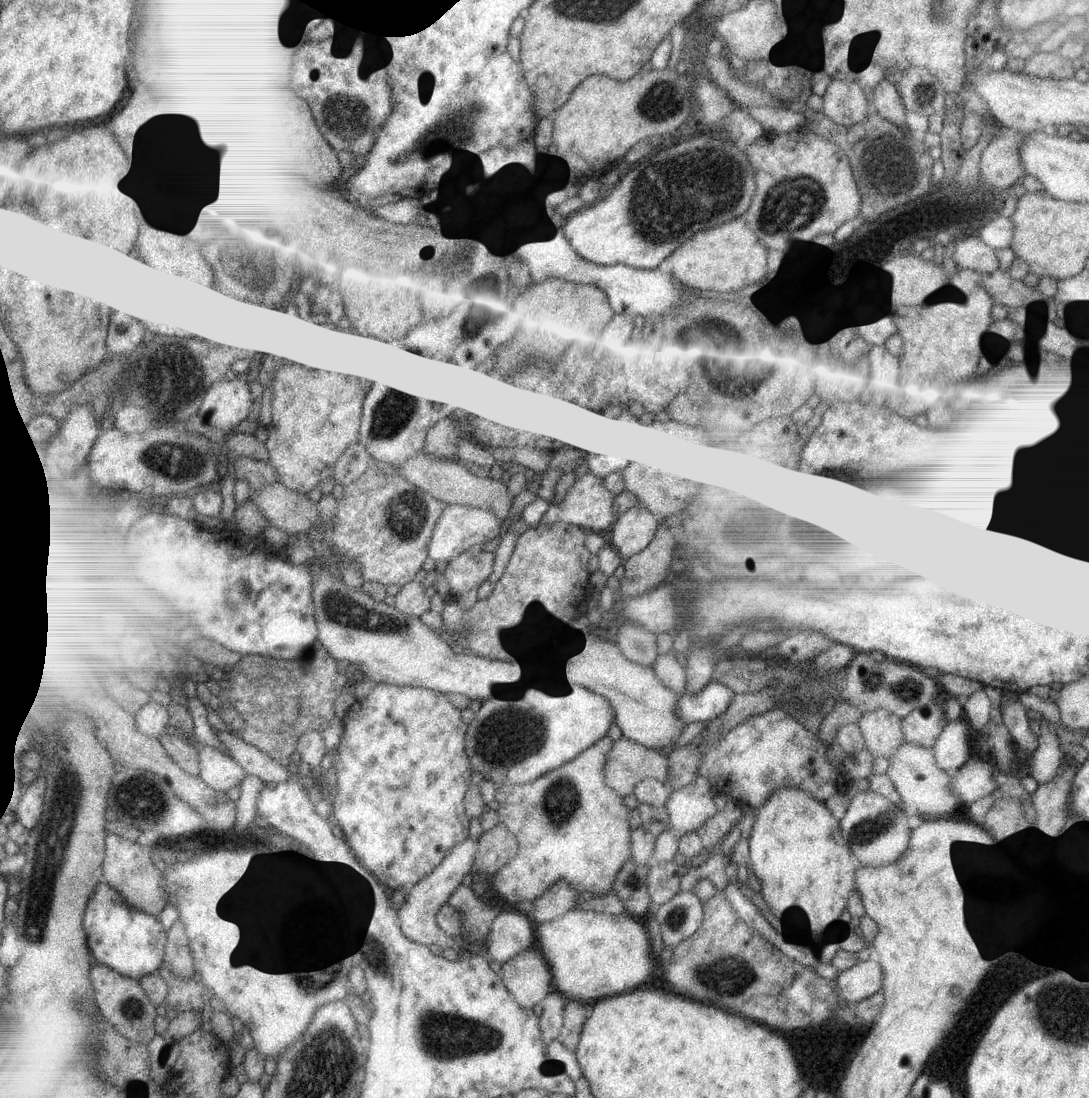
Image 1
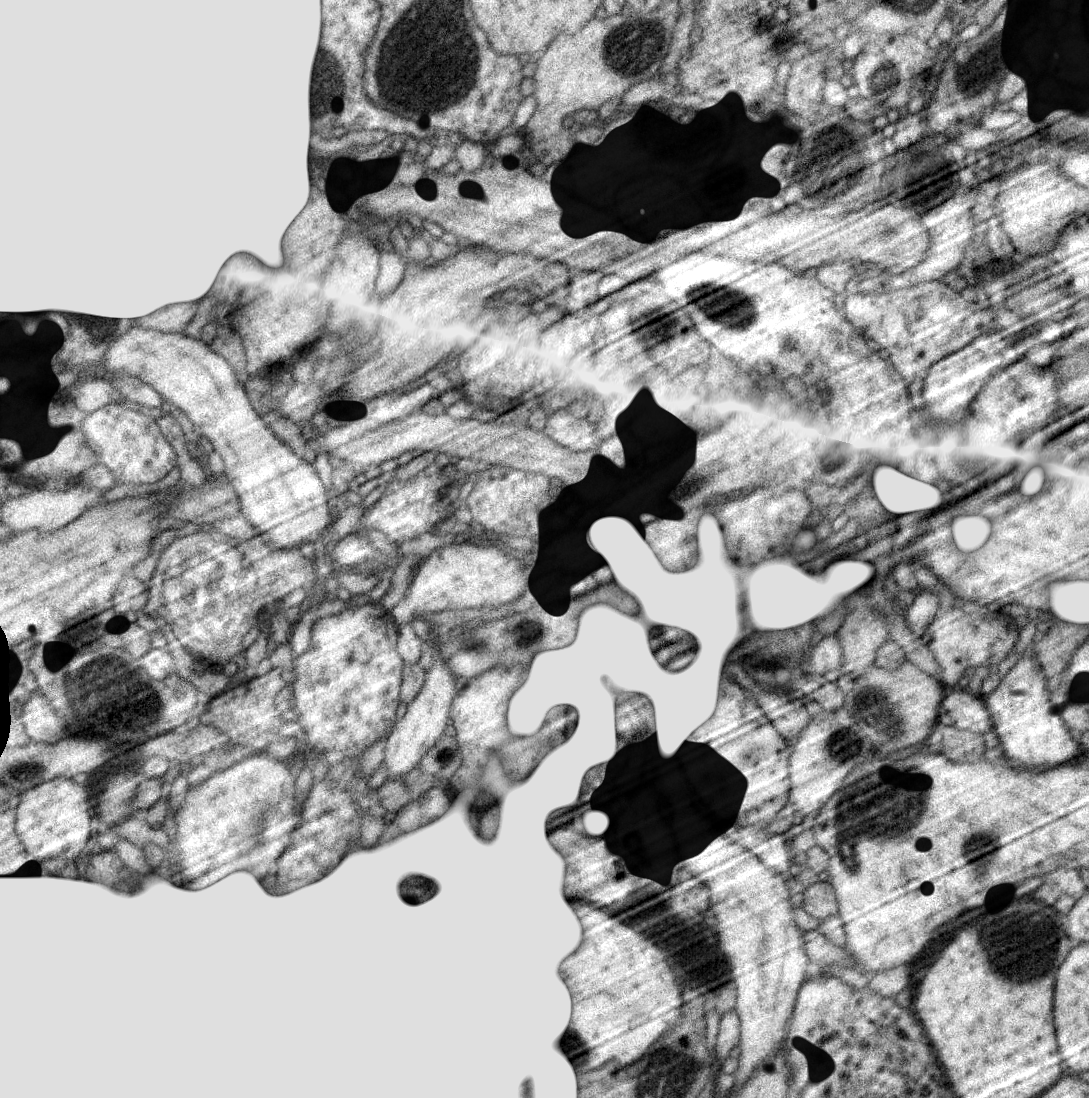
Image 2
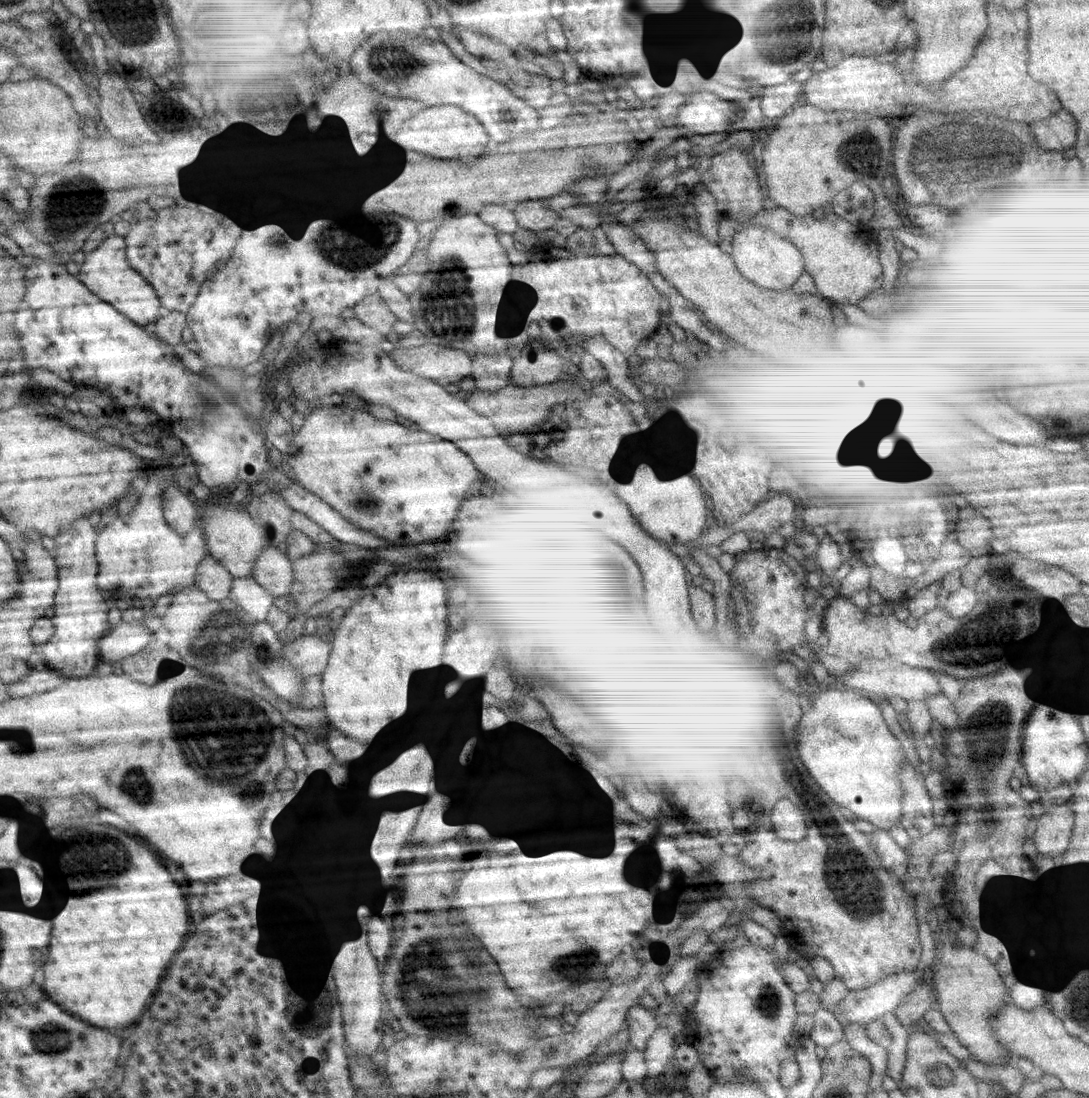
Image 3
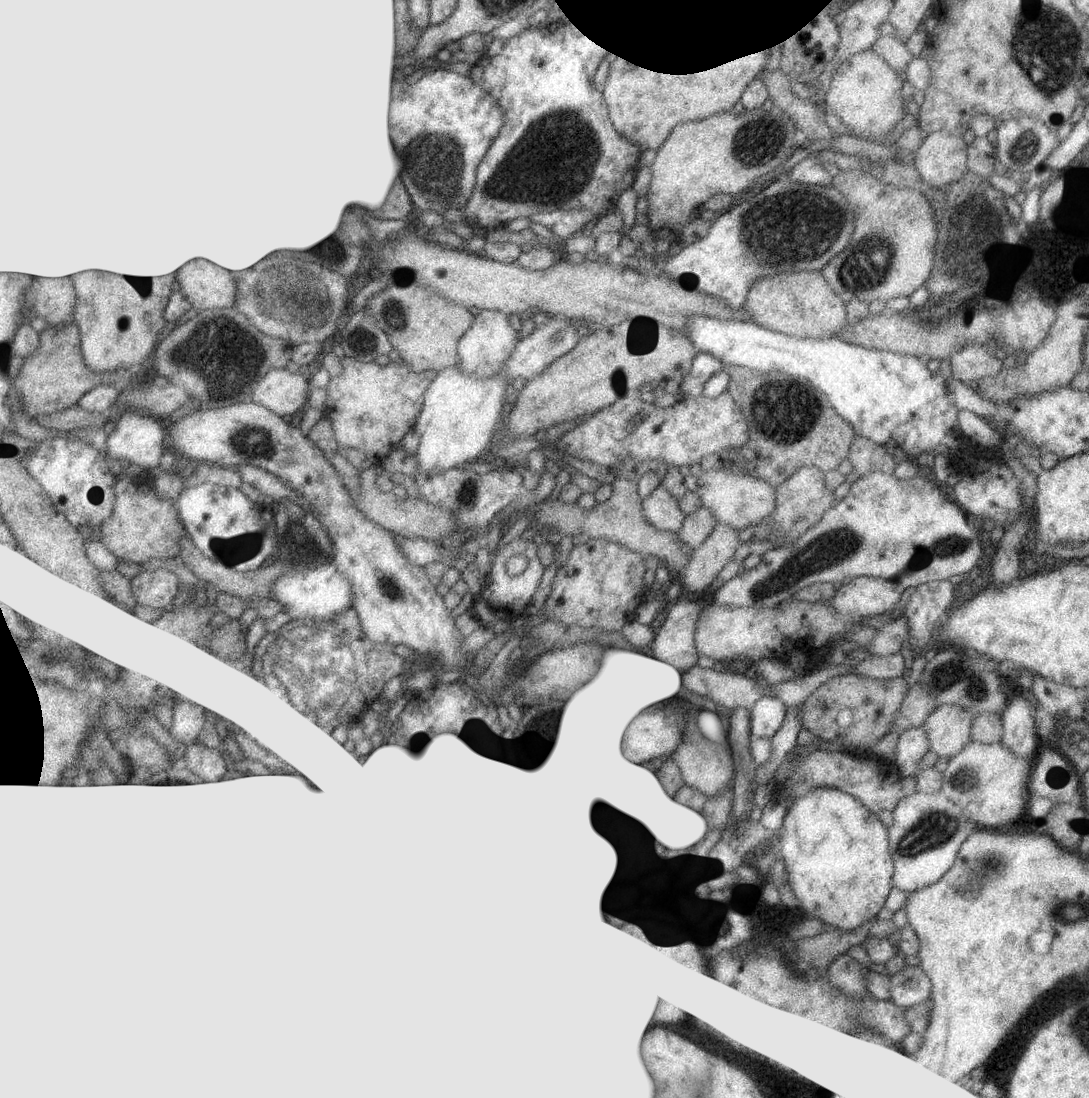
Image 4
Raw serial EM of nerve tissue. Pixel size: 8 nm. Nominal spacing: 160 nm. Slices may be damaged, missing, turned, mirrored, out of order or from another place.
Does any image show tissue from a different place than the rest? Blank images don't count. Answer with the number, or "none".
none

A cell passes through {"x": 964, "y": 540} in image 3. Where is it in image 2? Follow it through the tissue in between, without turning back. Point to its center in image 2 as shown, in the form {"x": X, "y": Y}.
{"x": 130, "y": 595}

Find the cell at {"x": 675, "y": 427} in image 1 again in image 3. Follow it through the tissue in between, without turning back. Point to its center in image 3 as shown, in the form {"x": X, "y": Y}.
{"x": 448, "y": 367}

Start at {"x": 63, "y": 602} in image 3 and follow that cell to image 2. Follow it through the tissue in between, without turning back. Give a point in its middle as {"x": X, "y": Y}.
{"x": 1033, "y": 735}

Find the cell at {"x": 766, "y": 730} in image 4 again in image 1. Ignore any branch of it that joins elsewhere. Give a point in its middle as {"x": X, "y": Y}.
{"x": 692, "y": 707}

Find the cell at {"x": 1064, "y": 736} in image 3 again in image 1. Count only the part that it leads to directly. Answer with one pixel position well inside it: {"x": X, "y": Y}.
{"x": 123, "y": 939}

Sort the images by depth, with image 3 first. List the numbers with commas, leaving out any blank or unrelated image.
3, 2, 4, 1

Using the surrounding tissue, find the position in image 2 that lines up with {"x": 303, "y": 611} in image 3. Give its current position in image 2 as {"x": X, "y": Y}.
{"x": 814, "y": 685}

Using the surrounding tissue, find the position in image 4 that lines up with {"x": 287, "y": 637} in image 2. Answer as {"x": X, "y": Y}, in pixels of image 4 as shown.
{"x": 388, "y": 722}

